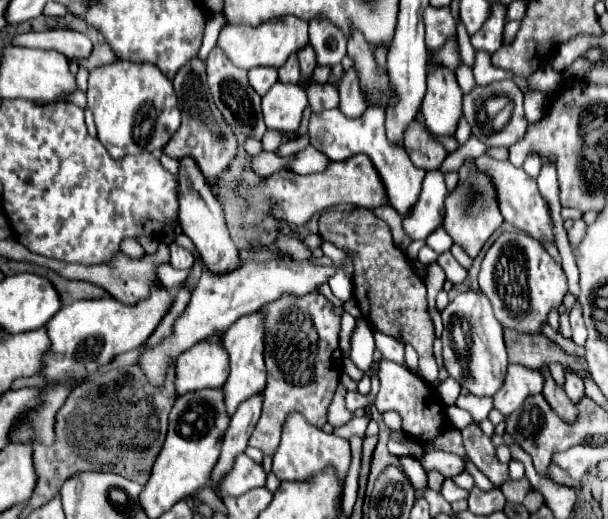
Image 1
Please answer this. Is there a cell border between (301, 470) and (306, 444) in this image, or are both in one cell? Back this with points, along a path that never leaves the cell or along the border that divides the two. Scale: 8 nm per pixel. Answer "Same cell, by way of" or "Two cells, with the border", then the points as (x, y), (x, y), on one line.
Same cell, by way of (297, 457)

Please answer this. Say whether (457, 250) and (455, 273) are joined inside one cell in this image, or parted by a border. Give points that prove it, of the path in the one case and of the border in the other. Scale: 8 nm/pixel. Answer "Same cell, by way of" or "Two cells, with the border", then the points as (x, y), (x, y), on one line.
Two cells, with the border (450, 250), (452, 251), (454, 258), (456, 258), (456, 260), (458, 260), (458, 262), (468, 271)

